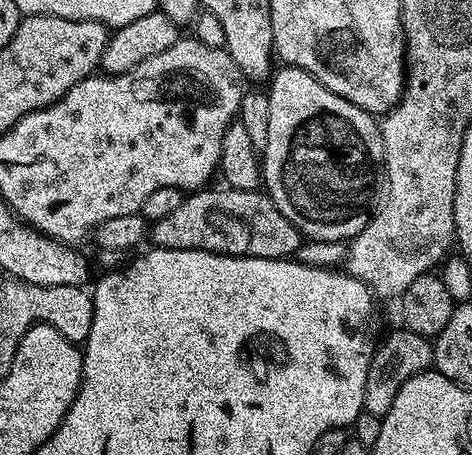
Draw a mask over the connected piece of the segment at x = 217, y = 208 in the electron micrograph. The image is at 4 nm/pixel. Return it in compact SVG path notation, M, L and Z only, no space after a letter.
M219 186L219 191L199 189L187 194L182 204L168 217L153 220L148 239L154 247L196 249L217 255L247 255L265 259L289 259L297 256L304 236L266 194L265 190L241 191Z

